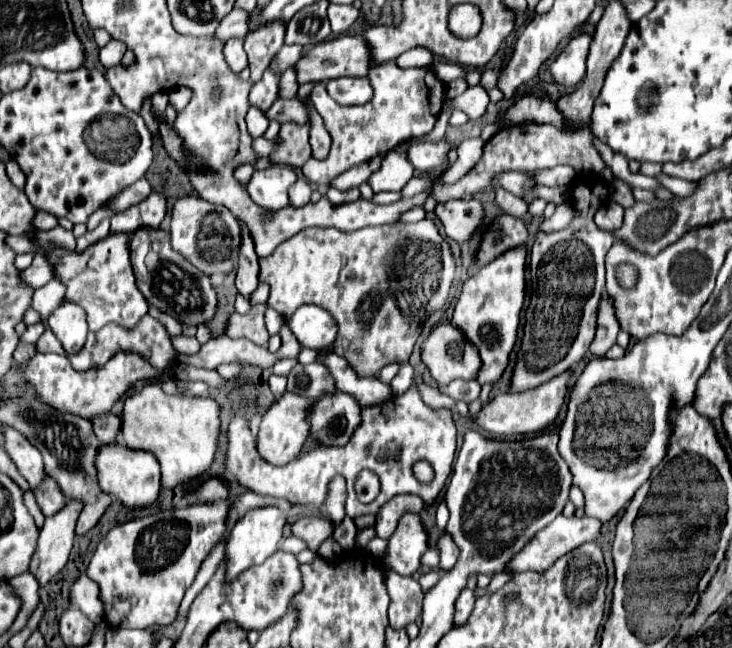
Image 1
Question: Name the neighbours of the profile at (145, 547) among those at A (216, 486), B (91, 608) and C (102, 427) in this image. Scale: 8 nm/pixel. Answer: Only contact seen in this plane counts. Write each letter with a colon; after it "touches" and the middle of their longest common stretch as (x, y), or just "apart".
A: touches (208, 501)
B: touches (99, 593)
C: apart

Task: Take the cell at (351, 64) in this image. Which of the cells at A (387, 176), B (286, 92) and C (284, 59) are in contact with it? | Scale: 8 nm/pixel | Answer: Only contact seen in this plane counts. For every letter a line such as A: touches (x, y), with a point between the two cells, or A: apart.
A: apart
B: touches (295, 77)
C: touches (298, 59)

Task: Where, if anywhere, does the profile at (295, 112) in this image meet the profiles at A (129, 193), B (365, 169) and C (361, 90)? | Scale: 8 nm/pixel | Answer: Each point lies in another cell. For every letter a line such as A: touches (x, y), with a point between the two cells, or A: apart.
A: apart
B: apart
C: apart

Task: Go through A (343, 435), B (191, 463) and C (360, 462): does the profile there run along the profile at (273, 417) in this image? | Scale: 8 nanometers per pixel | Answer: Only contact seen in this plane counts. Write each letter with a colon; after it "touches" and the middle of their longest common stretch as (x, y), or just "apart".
A: touches (308, 417)
B: apart
C: touches (267, 459)

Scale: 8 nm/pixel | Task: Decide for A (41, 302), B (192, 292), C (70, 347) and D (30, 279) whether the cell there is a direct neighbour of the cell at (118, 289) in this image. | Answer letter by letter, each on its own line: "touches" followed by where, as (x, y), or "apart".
A: touches (61, 285)
B: touches (133, 271)
C: touches (84, 312)
D: touches (48, 262)

